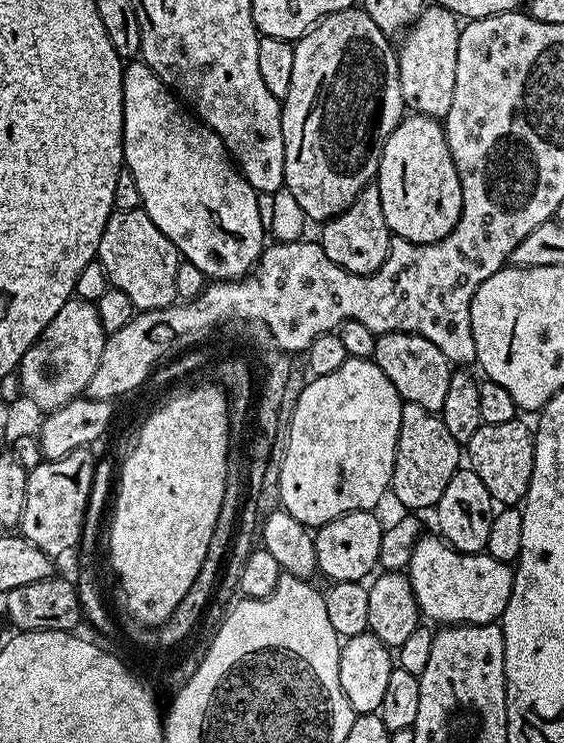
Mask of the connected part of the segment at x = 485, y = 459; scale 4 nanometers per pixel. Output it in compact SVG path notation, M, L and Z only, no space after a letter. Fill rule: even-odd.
M517 418L510 422L483 423L466 445L467 467L471 468L474 474L478 474L478 478L482 478L482 483L486 485L486 490L490 490L493 501L500 506L519 505L530 486L530 474L534 470L534 432L529 425L527 428L522 420Z

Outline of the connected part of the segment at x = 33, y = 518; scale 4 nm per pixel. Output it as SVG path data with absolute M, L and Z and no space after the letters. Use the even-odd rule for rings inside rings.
M91 447L79 448L66 458L57 460L43 459L40 464L30 469L26 482L26 506L22 506L22 518L18 525L19 535L24 536L38 550L53 558L59 558L80 543L84 529L84 515L94 482L94 470L97 457L92 456Z

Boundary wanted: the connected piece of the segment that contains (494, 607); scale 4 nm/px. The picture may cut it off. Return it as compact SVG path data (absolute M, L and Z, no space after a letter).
M421 535L419 542L414 546L406 569L408 581L412 584L414 598L418 602L421 613L427 619L429 616L430 619L437 620L437 625L440 626L490 624L499 621L506 610L506 602L510 602L513 565L498 562L498 558L484 552L460 552L439 535L431 535Z

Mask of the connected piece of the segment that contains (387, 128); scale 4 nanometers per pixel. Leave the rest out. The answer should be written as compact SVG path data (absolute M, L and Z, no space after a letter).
M353 6L325 16L305 36L295 41L294 70L290 74L290 90L282 101L280 110L282 138L284 139L284 188L290 194L294 194L294 202L298 202L298 206L302 206L304 215L309 221L323 222L332 219L333 216L342 214L356 201L358 194L362 194L362 190L375 181L376 172L380 169L382 150L386 146L390 134L400 125L401 120L406 115L402 86L399 84L398 52L394 46L392 49L392 44L388 40L391 40L389 33L378 30L378 26L374 26L374 18L370 18L370 14L366 14L363 7Z

